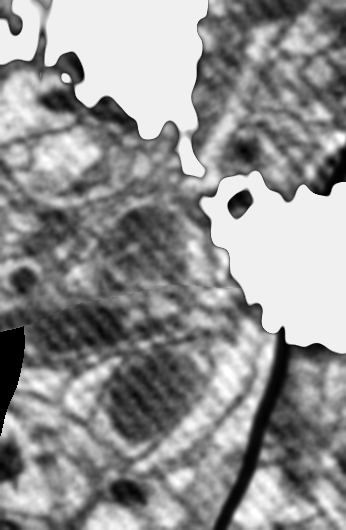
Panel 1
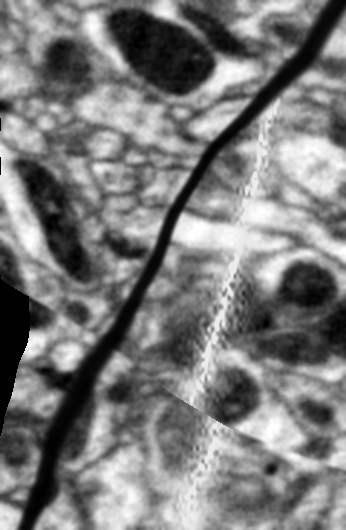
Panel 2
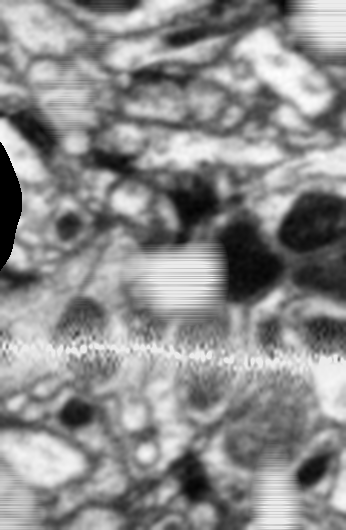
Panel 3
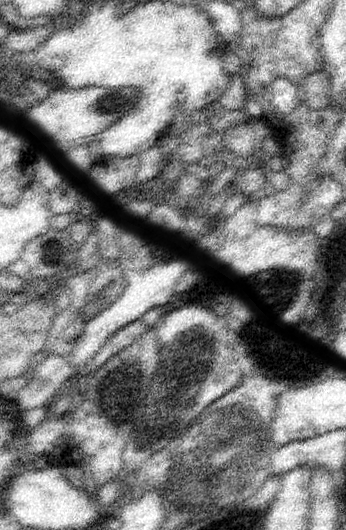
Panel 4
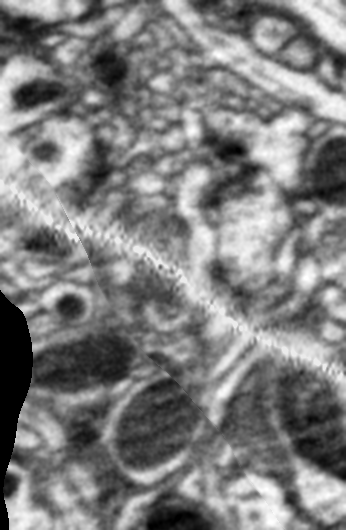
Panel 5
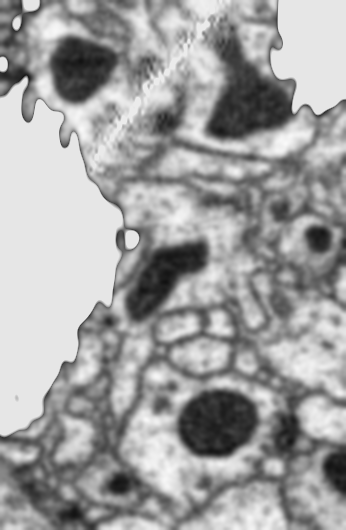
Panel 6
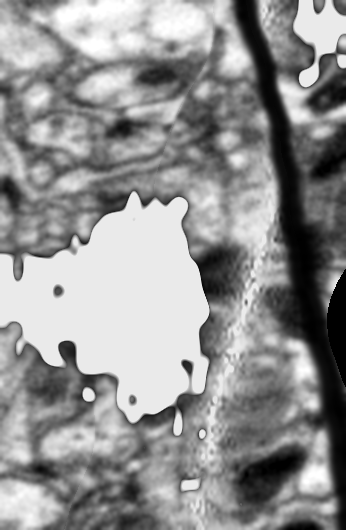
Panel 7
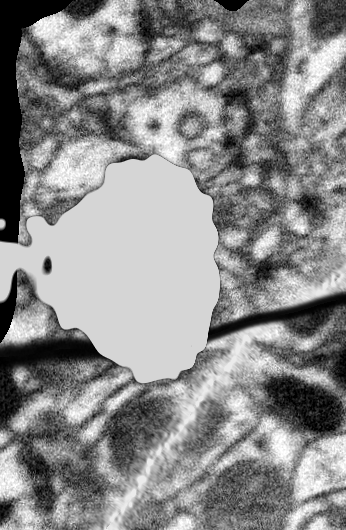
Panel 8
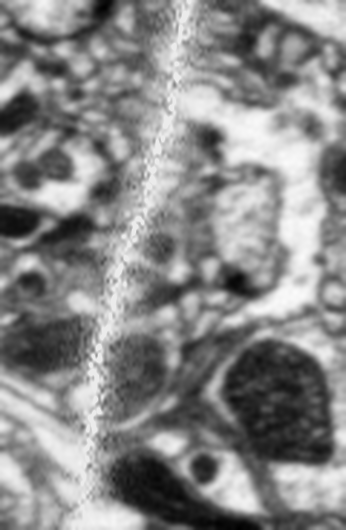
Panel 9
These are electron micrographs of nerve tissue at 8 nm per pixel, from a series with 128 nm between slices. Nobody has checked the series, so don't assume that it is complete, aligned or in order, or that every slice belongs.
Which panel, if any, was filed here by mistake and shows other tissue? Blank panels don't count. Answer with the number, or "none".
6

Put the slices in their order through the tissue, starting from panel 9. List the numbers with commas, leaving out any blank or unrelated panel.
9, 5, 1, 8, 4, 7, 3, 2

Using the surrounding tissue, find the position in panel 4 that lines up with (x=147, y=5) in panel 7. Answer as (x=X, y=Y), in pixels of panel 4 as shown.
(x=134, y=20)

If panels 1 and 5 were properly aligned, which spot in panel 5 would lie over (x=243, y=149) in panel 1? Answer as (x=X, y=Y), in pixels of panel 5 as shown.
(x=241, y=135)

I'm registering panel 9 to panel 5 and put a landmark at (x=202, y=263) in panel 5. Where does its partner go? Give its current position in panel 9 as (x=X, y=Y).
(x=210, y=255)

